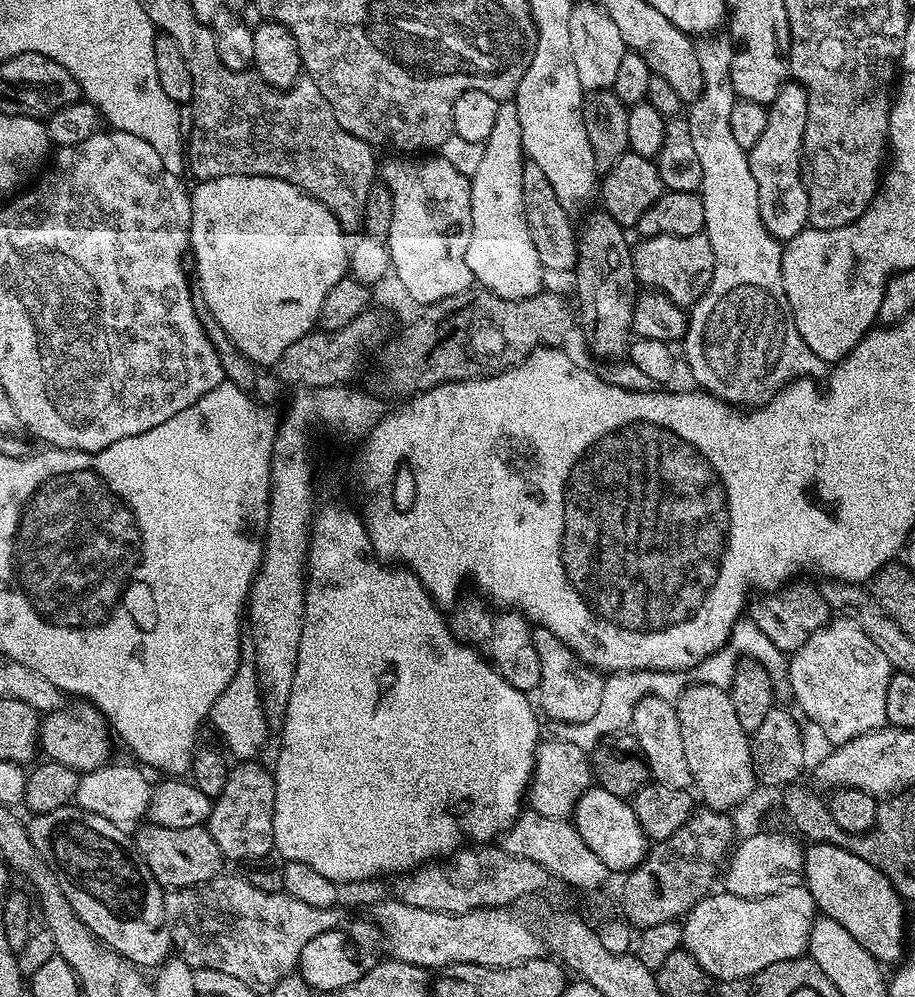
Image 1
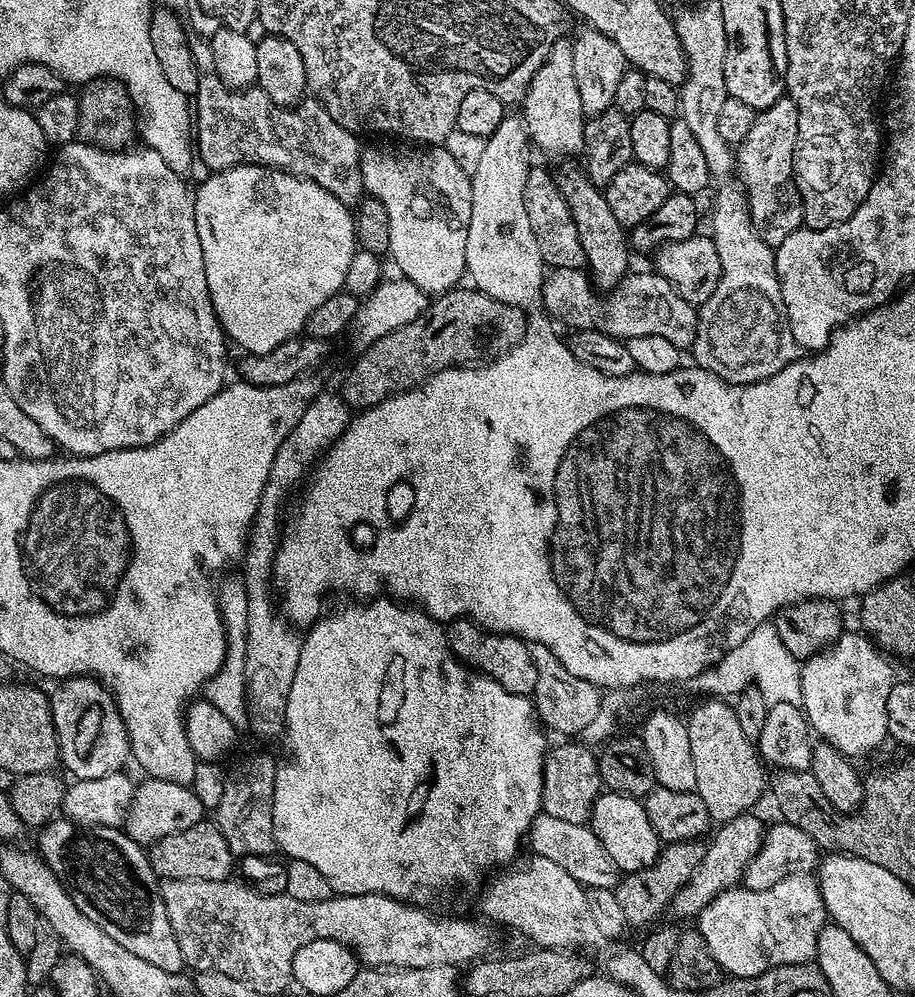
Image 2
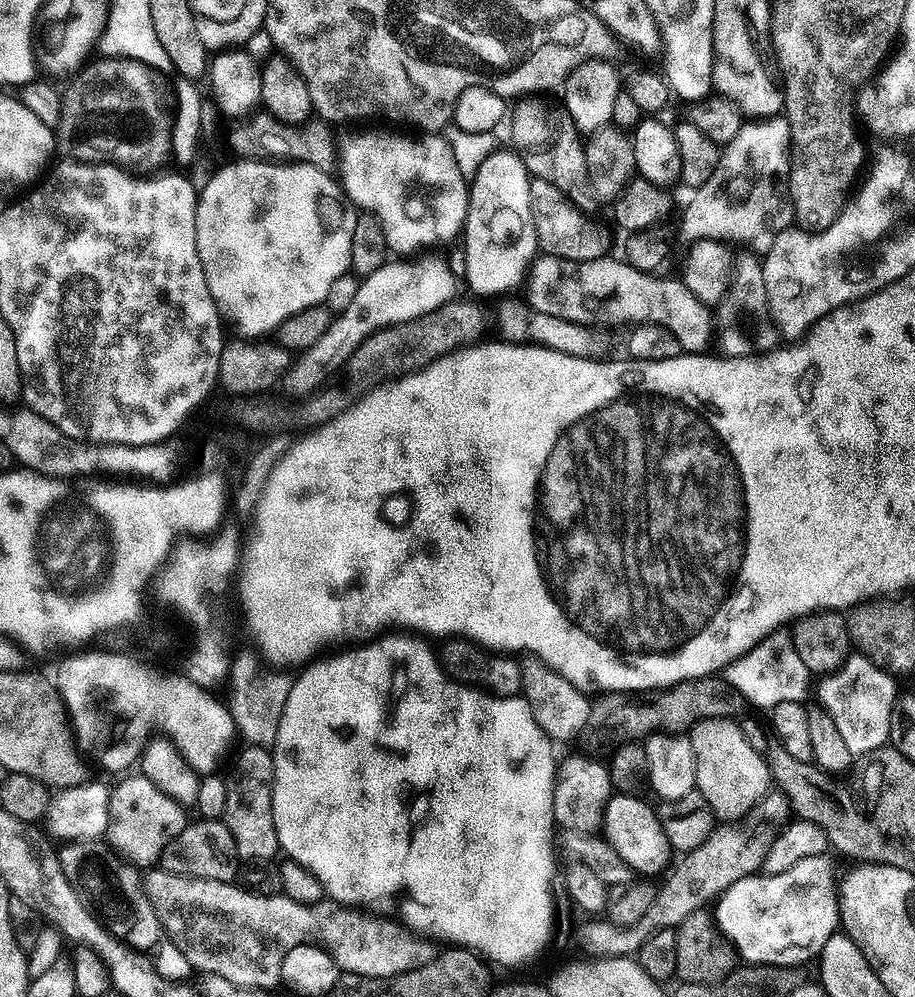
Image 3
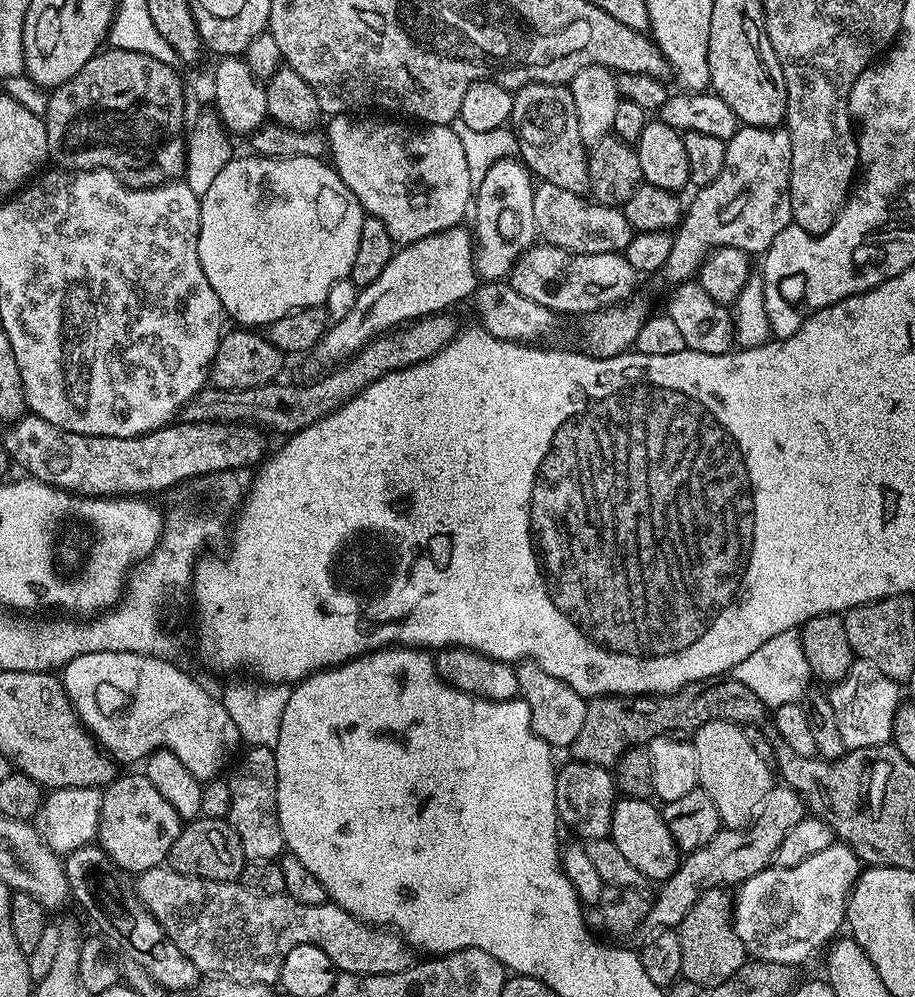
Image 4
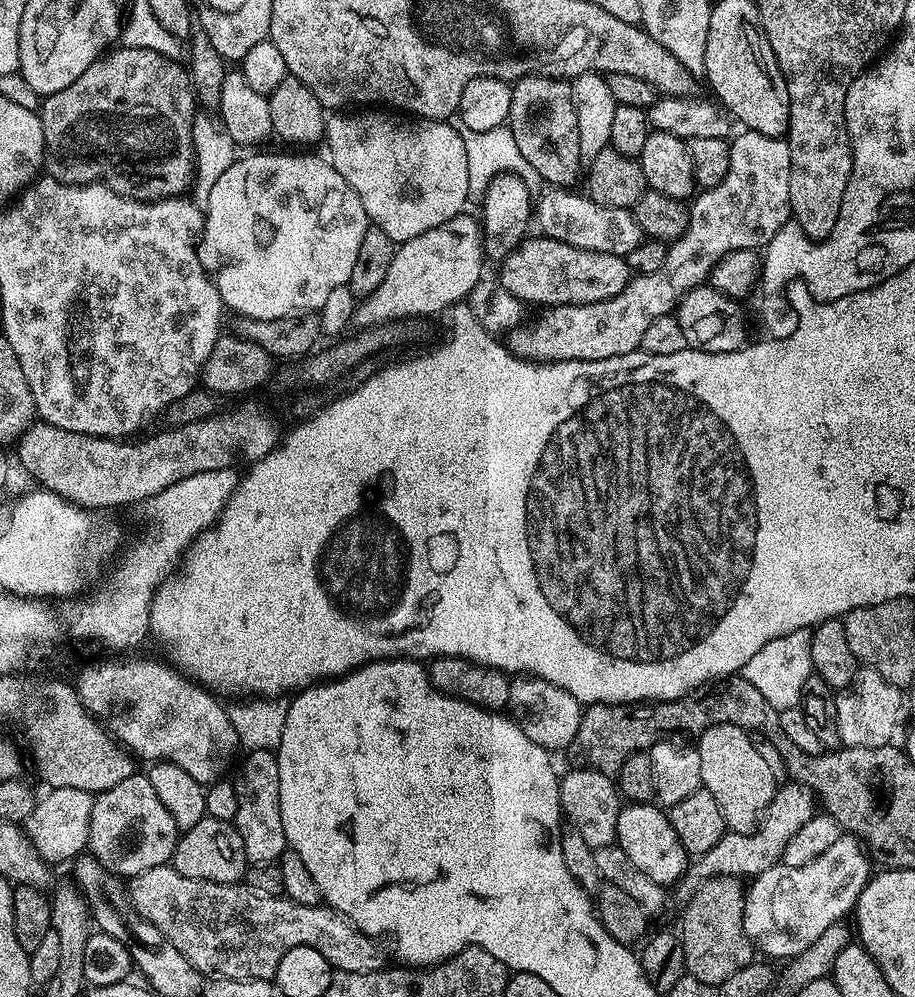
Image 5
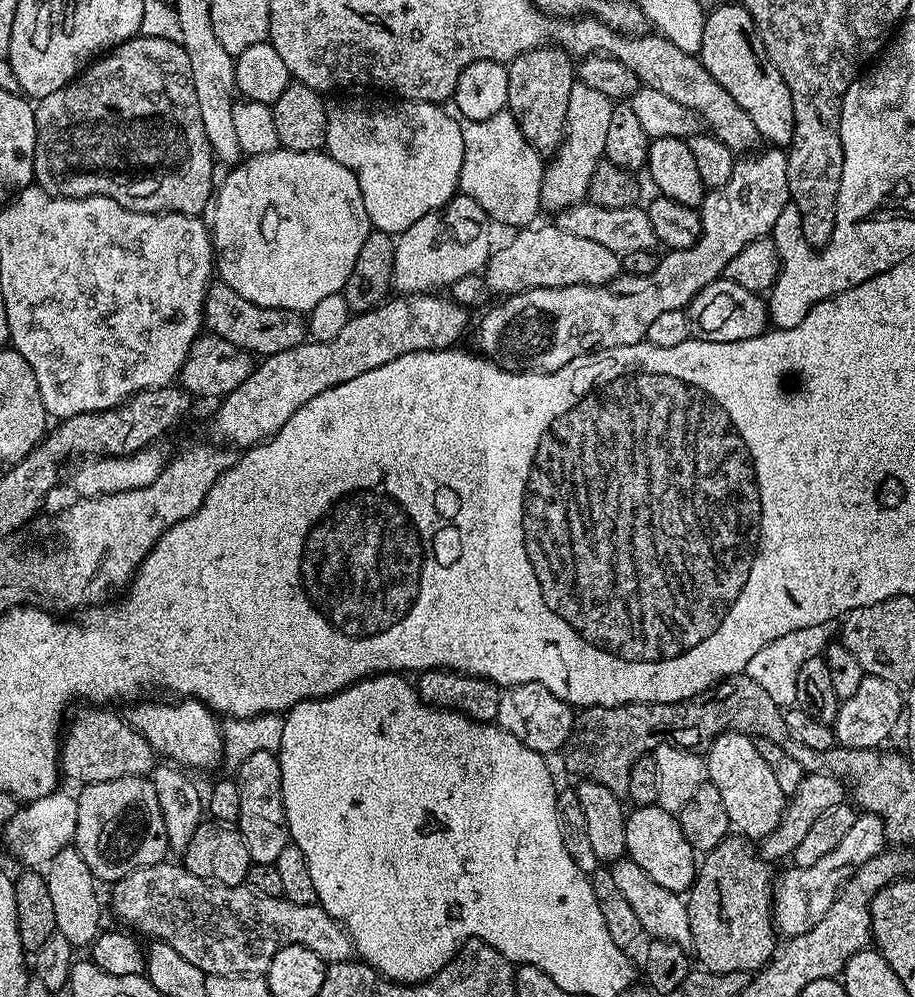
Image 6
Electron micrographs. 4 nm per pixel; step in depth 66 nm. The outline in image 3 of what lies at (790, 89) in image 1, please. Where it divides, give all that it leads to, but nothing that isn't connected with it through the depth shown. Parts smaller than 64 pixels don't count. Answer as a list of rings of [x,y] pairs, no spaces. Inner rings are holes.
[[[783,115],[752,118],[734,134],[729,144],[723,145],[716,173],[700,188],[691,193],[692,201],[684,208],[678,223],[678,232],[685,241],[718,240],[733,242],[745,240],[751,251],[763,254],[774,246],[774,238],[785,232],[794,220],[794,206],[790,194],[790,166],[792,165],[792,135]]]

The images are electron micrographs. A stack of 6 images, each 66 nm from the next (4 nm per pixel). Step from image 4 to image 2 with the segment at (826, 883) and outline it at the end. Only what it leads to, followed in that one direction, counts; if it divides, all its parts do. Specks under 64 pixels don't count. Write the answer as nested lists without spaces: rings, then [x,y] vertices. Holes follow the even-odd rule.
[[[807,871],[795,872],[792,876],[782,878],[778,886],[770,886],[770,890],[750,890],[743,886],[729,888],[701,910],[698,931],[720,969],[730,976],[754,978],[762,974],[762,970],[770,970],[774,964],[809,962],[815,957],[818,934],[824,929],[828,912],[822,902],[819,879],[815,875],[808,875]]]

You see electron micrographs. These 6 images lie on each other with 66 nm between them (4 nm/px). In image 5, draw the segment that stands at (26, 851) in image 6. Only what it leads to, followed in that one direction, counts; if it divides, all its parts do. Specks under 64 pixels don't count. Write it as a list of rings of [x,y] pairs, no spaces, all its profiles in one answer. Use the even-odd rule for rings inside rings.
[[[54,788],[45,793],[45,796],[41,795],[37,799],[26,822],[28,841],[32,843],[45,865],[60,864],[63,860],[75,861],[88,846],[93,793],[73,788]]]

